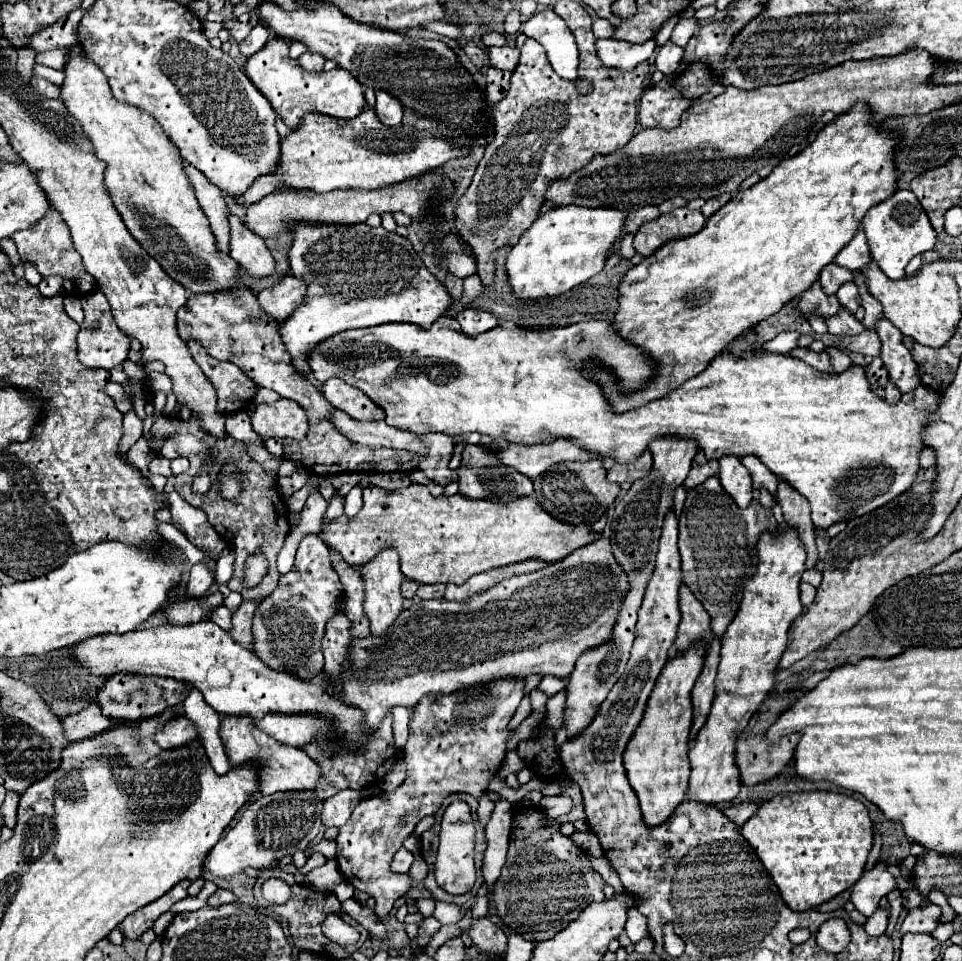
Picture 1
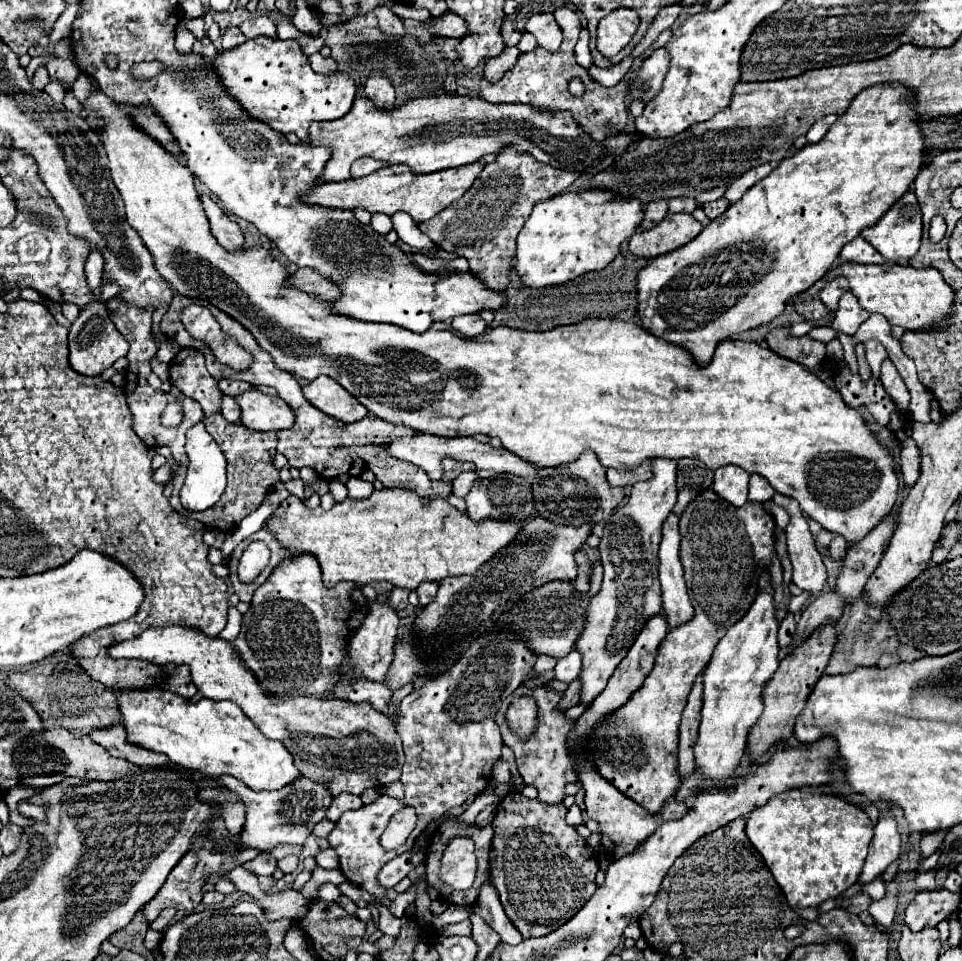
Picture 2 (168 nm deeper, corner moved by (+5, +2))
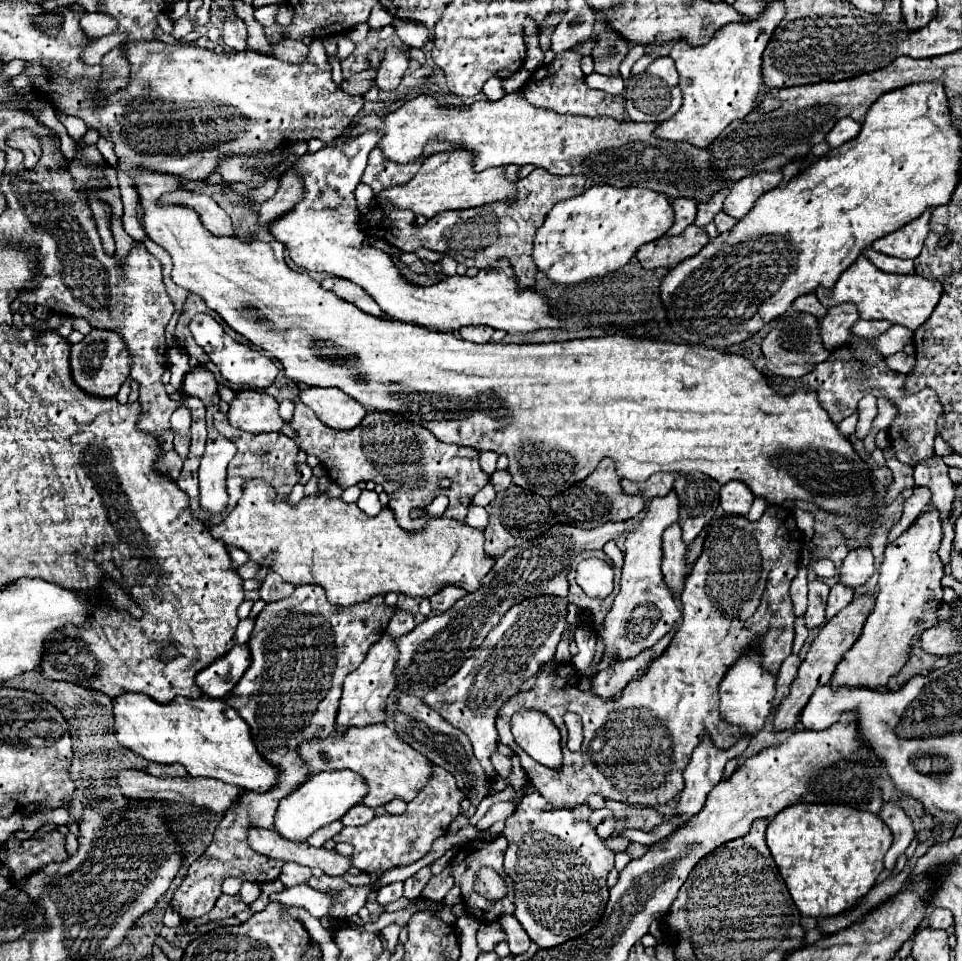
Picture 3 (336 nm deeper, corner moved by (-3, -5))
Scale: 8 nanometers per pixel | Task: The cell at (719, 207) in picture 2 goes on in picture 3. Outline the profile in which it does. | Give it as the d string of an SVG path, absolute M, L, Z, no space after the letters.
M721 211L717 217L715 217L715 225L717 225L717 231L719 231L719 233L729 231L729 229L731 229L735 223L737 223L737 221L735 221L733 217L729 217L727 213L723 213L723 211Z

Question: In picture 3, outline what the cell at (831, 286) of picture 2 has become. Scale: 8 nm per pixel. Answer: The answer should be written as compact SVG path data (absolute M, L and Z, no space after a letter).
M841 303L841 305L831 307L827 317L819 325L819 333L821 333L821 341L825 349L833 351L845 345L851 335L851 325L857 319L859 319L859 313L853 303Z

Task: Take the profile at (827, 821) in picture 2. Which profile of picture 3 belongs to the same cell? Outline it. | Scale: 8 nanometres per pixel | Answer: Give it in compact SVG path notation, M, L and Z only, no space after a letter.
M795 803L769 819L767 847L789 893L807 917L829 917L845 911L869 893L883 871L883 855L893 835L879 815L847 805Z

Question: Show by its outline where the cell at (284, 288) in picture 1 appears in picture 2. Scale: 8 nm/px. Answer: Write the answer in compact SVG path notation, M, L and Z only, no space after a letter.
M299 268L293 276L291 276L291 286L305 290L309 294L317 294L321 298L329 298L335 300L341 296L341 290L325 276L321 276L317 270L313 268Z

